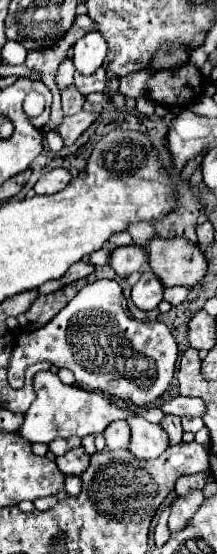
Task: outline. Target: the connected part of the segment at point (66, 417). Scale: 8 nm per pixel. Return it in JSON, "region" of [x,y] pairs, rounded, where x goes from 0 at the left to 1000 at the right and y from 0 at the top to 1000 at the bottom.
{"region":[[[235,670],[161,677],[161,706],[171,706],[171,720],[152,724],[152,731],[115,745],[115,760],[88,774],[88,785],[115,789],[143,800],[161,800],[161,796],[235,800],[263,789],[309,792],[309,789],[336,789],[336,785],[382,792],[401,785],[475,782],[493,774],[493,767],[539,760],[539,756],[594,756],[613,749],[650,749],[696,764],[742,764],[742,756],[760,753],[760,745],[724,735],[641,735],[631,742],[548,735],[539,727],[512,724],[502,713],[438,709],[438,706],[392,706],[373,699],[346,699],[346,695],[300,695]]]}

